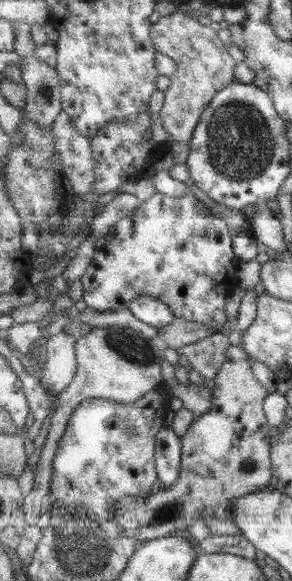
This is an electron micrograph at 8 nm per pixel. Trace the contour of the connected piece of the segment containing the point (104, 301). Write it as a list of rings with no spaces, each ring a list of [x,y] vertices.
[[[157,192],[143,202],[132,217],[126,217],[116,223],[115,229],[114,237],[107,237],[103,245],[97,246],[93,262],[80,280],[82,299],[87,306],[96,311],[112,311],[128,307],[132,298],[149,294],[169,304],[177,318],[198,321],[216,331],[223,331],[227,323],[225,301],[235,289],[235,281],[231,279],[225,265],[235,265],[235,261],[239,261],[239,258],[235,257],[229,227],[223,218],[215,215],[195,193],[172,197]]]

